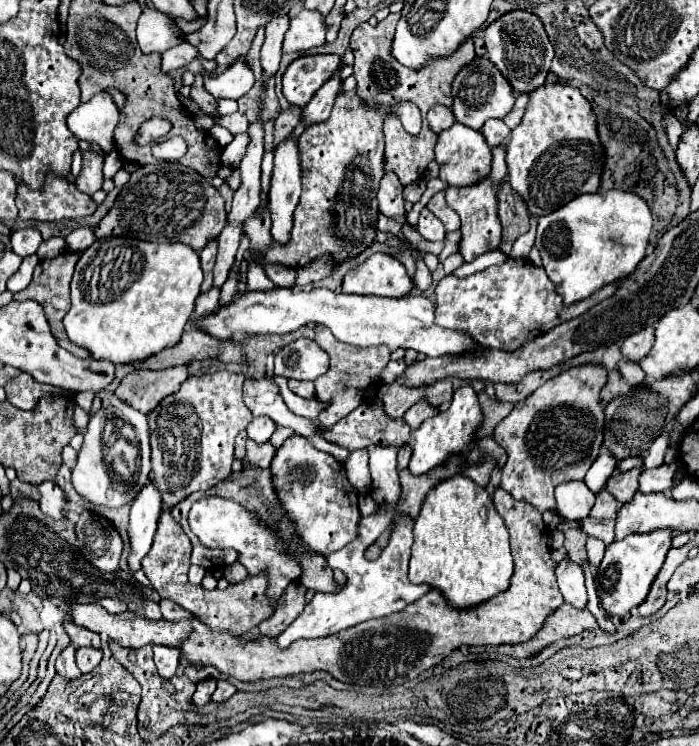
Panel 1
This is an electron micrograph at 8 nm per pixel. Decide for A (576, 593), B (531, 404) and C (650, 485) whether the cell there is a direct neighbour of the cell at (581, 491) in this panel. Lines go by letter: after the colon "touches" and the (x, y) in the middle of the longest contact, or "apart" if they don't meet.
A: apart
B: touches (560, 484)
C: apart

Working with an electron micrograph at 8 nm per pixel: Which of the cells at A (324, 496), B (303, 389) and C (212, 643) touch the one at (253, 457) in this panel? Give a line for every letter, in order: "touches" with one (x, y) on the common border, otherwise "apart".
A: touches (271, 457)
B: apart
C: apart

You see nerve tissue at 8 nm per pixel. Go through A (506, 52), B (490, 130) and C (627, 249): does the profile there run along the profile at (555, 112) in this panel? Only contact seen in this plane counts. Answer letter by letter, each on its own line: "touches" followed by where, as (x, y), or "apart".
A: touches (537, 88)
B: touches (507, 138)
C: touches (567, 202)

